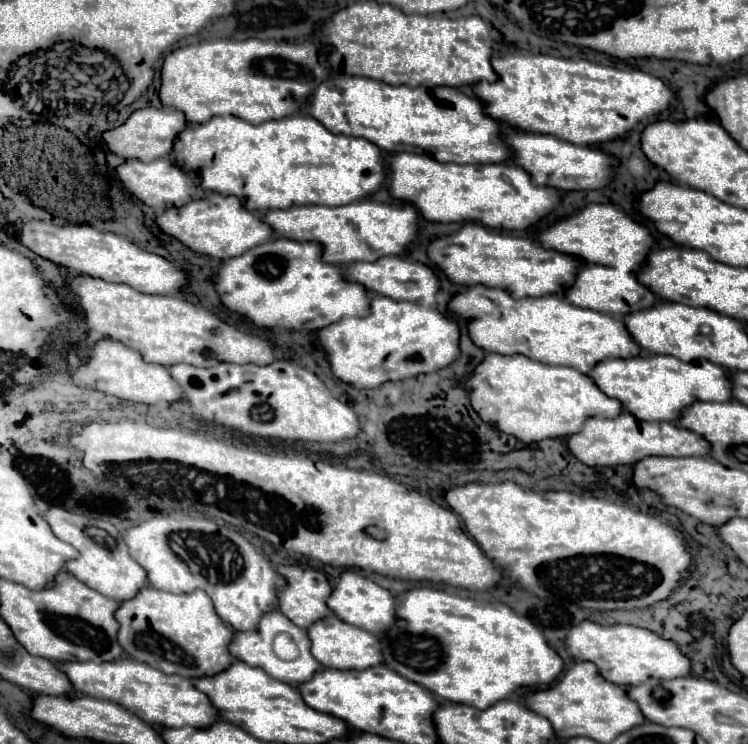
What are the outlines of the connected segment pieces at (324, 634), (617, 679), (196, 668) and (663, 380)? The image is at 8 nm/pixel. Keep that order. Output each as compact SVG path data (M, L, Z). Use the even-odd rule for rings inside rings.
M334 614L314 622L308 628L308 636L312 640L312 656L326 668L338 668L338 670L364 670L370 666L378 666L384 662L380 654L380 640L378 636L360 630L352 624L346 624L344 620L336 618Z
M584 620L568 632L566 644L570 656L574 656L576 660L594 662L606 680L620 686L638 686L644 684L648 678L672 680L692 674L690 660L680 652L676 642L660 638L652 630L630 624L600 626L596 622Z
M146 586L132 600L122 602L116 620L120 622L118 642L126 654L164 674L180 674L196 680L216 676L234 662L228 650L234 630L220 620L204 590L192 594L170 594Z
M640 354L636 358L610 358L598 362L588 370L588 376L596 382L596 386L618 398L624 408L634 414L638 420L648 422L678 422L682 410L692 402L728 402L732 400L732 380L730 372L714 362L700 360L700 364L682 362L674 356L658 356L658 354Z

